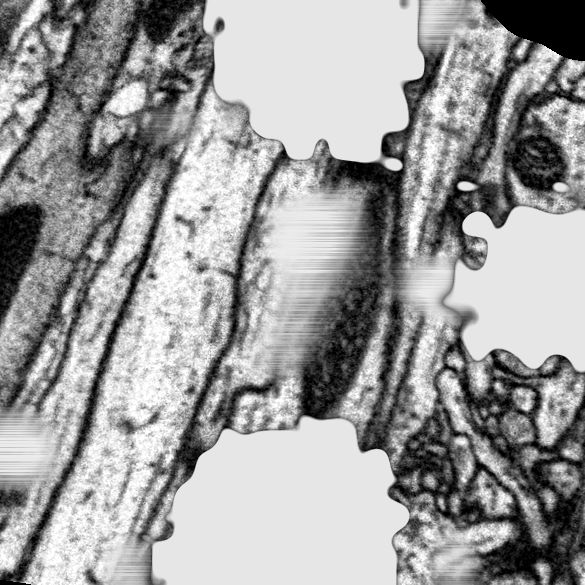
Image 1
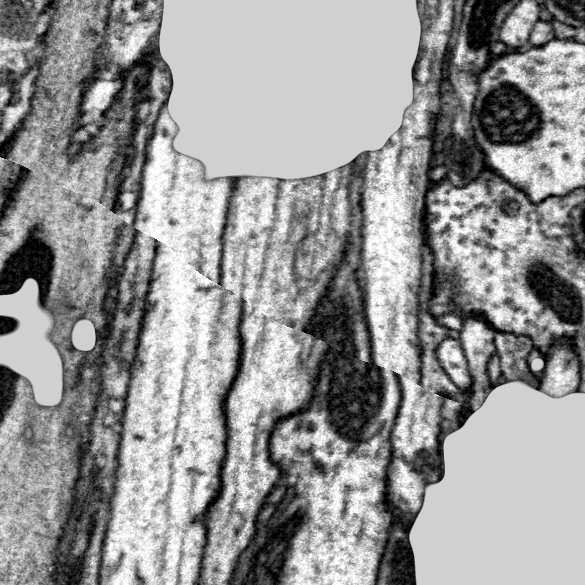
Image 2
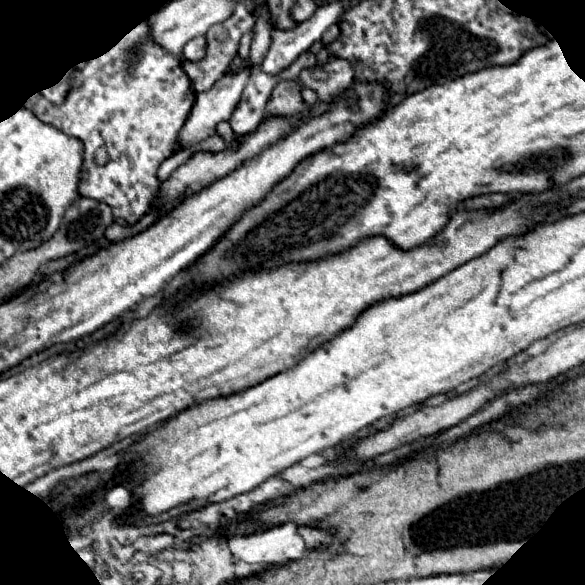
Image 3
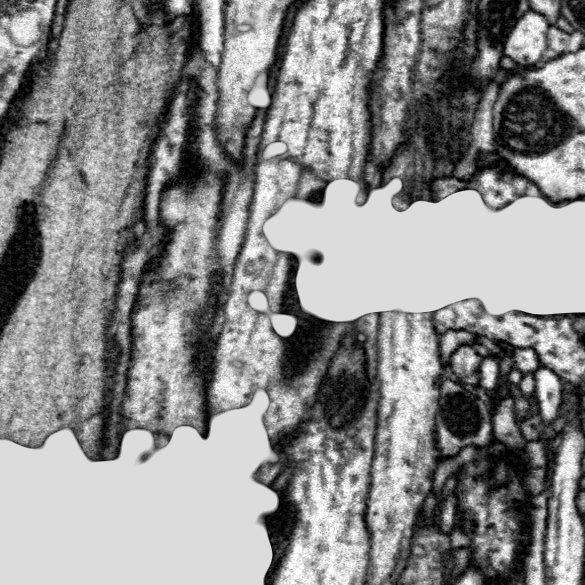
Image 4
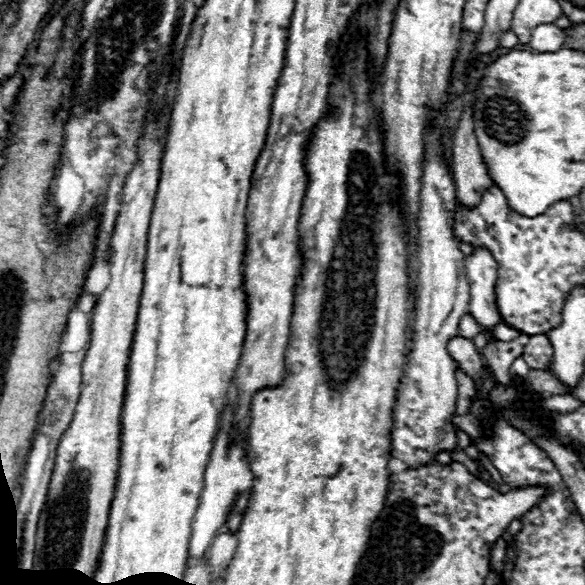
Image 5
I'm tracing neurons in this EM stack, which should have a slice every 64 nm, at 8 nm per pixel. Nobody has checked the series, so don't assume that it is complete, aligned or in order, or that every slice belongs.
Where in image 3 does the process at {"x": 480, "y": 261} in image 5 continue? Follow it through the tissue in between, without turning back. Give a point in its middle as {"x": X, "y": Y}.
{"x": 212, "y": 108}

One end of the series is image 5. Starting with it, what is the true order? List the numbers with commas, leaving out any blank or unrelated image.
5, 1, 3, 2, 4

